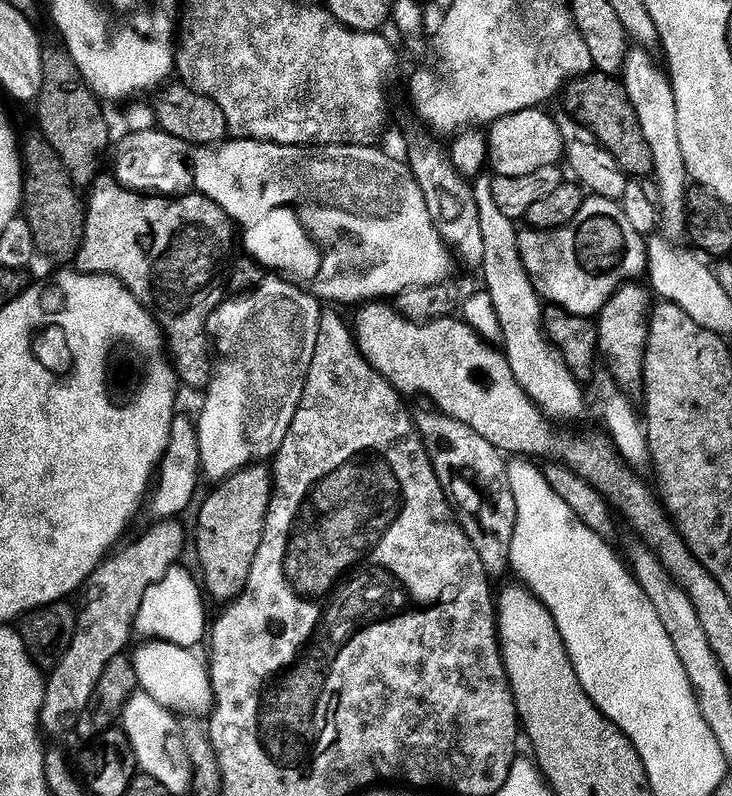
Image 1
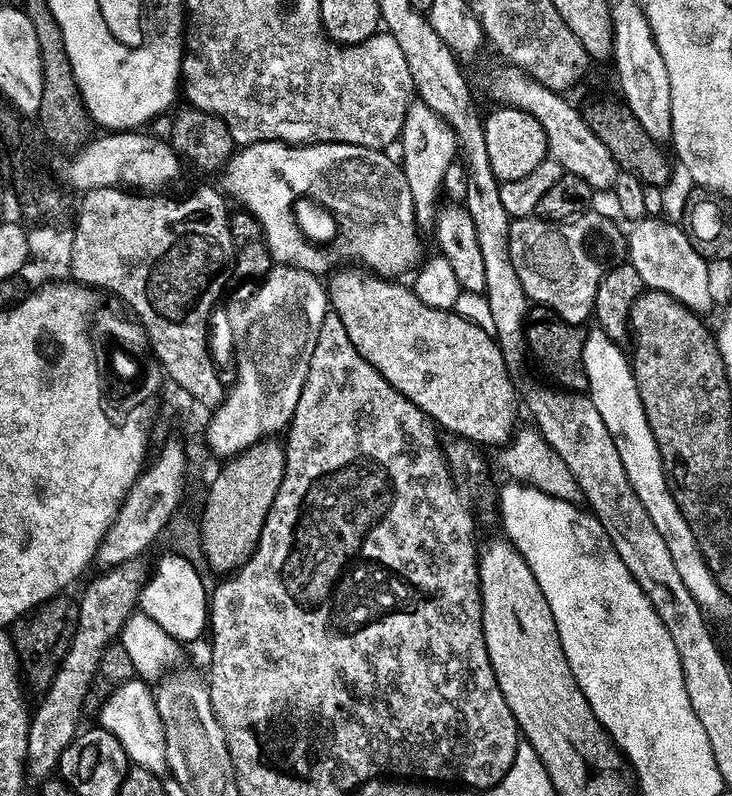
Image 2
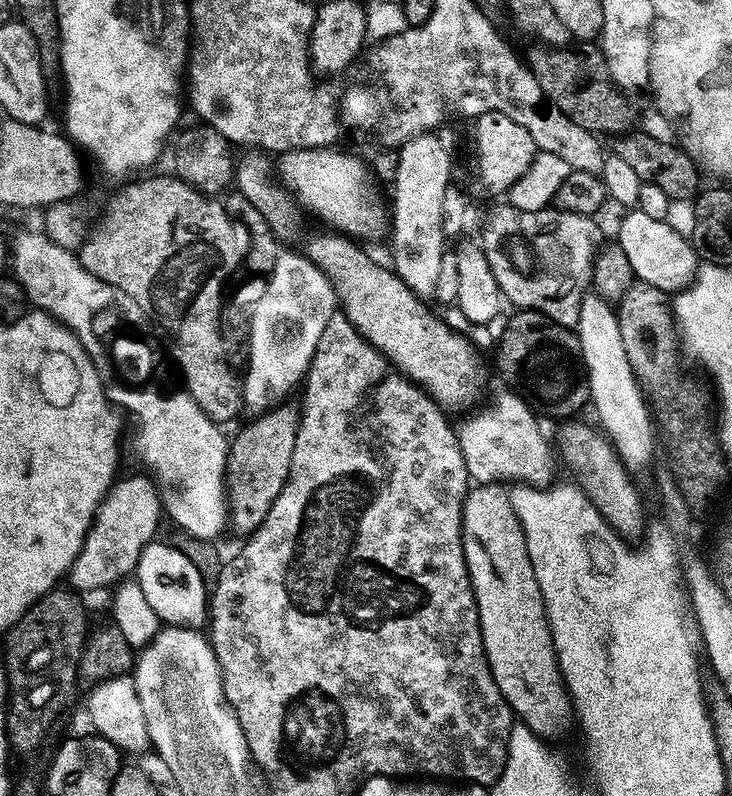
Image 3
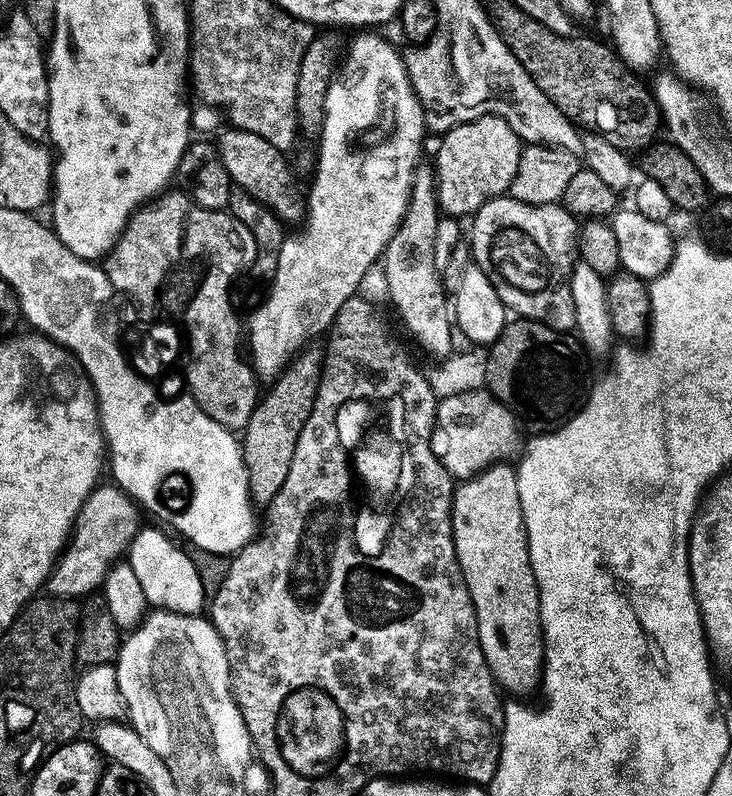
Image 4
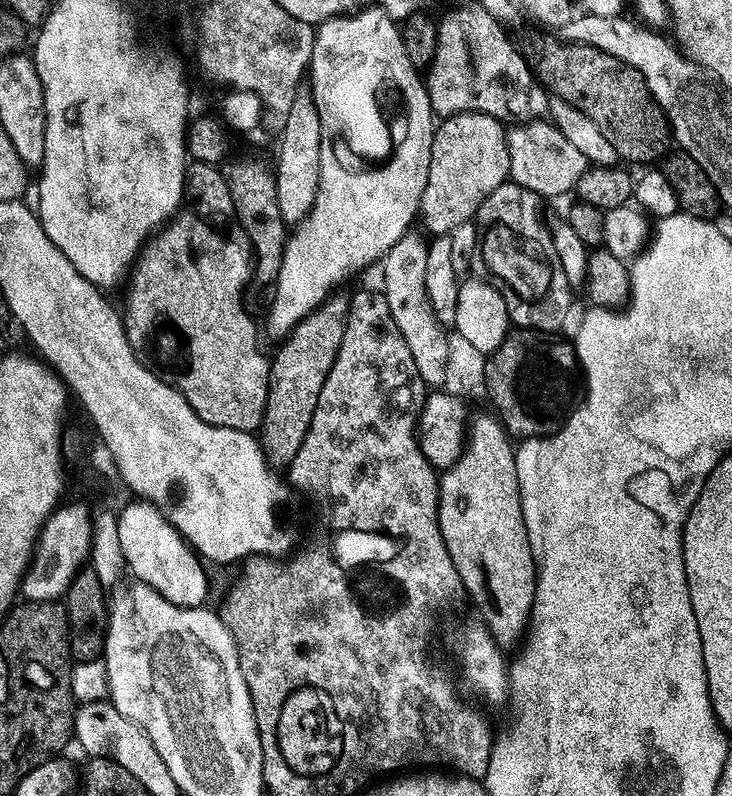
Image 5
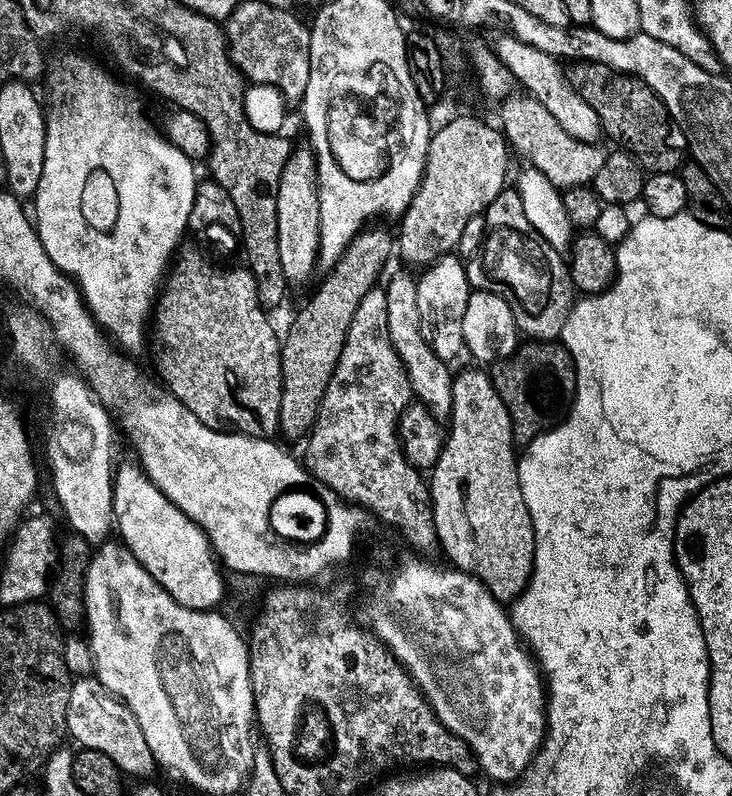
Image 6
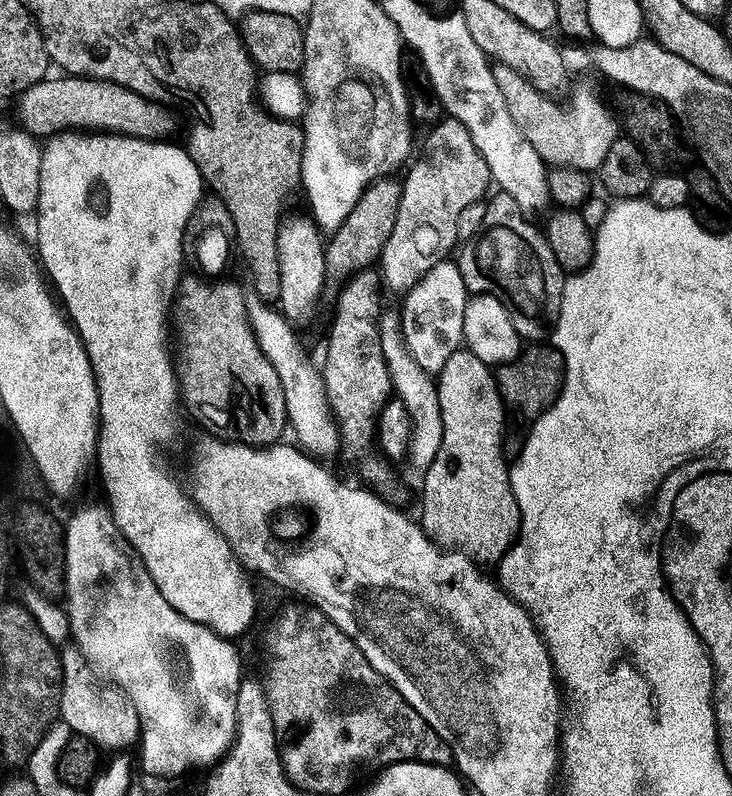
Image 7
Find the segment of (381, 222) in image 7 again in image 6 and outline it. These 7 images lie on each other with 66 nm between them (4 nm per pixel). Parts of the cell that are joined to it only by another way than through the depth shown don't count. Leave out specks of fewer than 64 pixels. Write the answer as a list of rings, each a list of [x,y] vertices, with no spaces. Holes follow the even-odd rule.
[[[365,227],[356,233],[356,237],[346,246],[343,254],[336,259],[335,264],[327,269],[328,277],[316,288],[316,293],[300,308],[300,313],[292,320],[288,333],[283,333],[280,346],[280,365],[282,366],[282,406],[280,407],[281,433],[285,432],[290,439],[296,440],[307,437],[312,430],[312,423],[320,409],[320,403],[324,397],[326,386],[336,369],[341,348],[346,340],[348,327],[354,316],[354,310],[358,308],[358,302],[362,300],[362,294],[366,290],[377,287],[380,271],[388,260],[388,255],[394,252],[394,236],[384,228]]]

